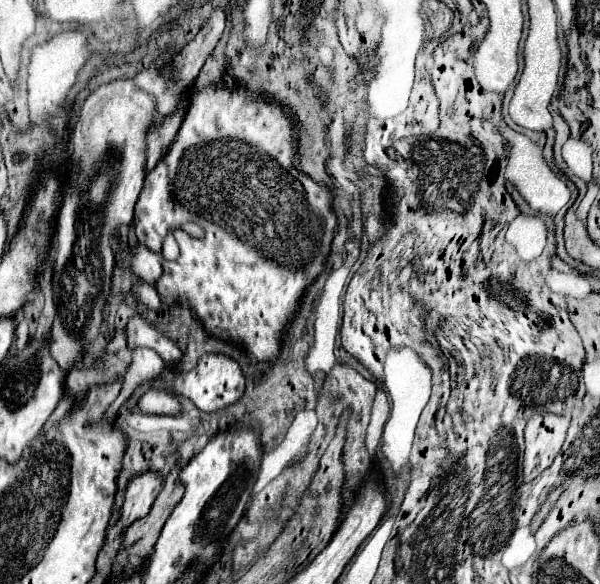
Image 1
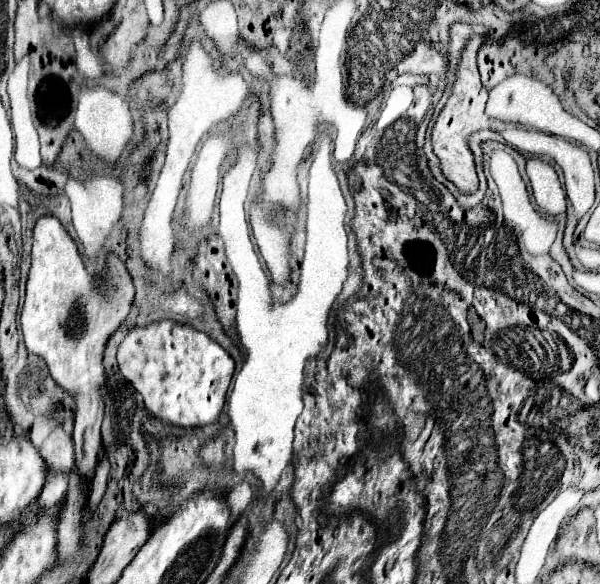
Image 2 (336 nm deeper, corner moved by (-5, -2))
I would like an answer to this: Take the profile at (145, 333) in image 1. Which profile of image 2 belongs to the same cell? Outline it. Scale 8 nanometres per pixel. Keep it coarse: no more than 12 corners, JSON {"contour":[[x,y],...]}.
{"contour":[[175,320],[133,328],[119,368],[149,412],[215,422],[235,360]]}

